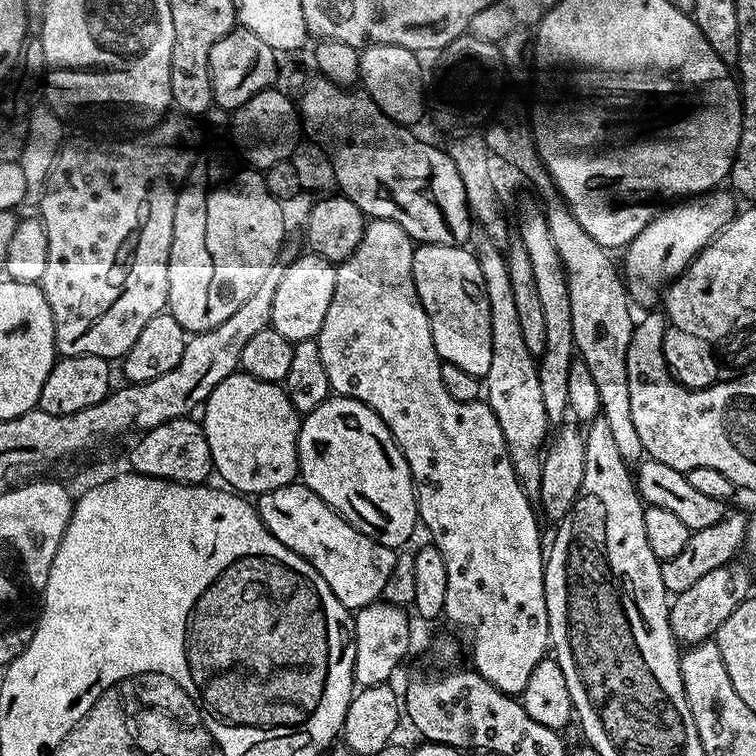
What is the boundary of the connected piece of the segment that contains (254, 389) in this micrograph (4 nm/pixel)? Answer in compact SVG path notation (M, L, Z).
M237 370L222 382L218 382L218 386L214 386L214 390L203 405L203 412L202 423L206 438L210 442L215 475L217 477L220 475L229 489L240 494L249 494L248 492L259 494L272 492L275 488L291 484L297 479L296 440L300 436L302 416L294 410L290 398L280 384L271 384Z

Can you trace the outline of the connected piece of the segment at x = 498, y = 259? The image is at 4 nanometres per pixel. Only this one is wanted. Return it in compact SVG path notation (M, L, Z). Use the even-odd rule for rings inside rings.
M486 238L481 239L480 245L475 245L474 251L478 266L482 266L482 278L486 282L486 294L490 302L492 353L490 370L486 377L490 388L487 404L498 418L498 426L502 426L514 474L520 479L520 485L528 499L536 502L540 499L544 451L550 436L546 405L542 403L542 382L538 382L538 360L530 354L526 341L522 339L522 325L518 323L514 286L510 286L505 255Z

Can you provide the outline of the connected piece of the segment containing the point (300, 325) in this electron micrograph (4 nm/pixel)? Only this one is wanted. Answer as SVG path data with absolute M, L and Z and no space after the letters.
M315 254L300 256L293 264L284 264L284 273L278 282L278 290L274 290L274 302L270 306L270 327L278 330L282 338L290 341L310 340L320 332L322 318L326 318L326 310L330 310L330 298L334 298L334 282L336 281L336 264L330 260L324 260Z

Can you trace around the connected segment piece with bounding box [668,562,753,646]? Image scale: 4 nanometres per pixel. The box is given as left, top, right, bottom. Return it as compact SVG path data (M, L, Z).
M740 562L725 564L718 570L710 570L706 578L698 578L690 590L675 593L668 609L668 622L672 633L681 645L703 644L715 637L716 631L734 614L734 610L743 600L747 600L752 588L752 576L740 565Z

